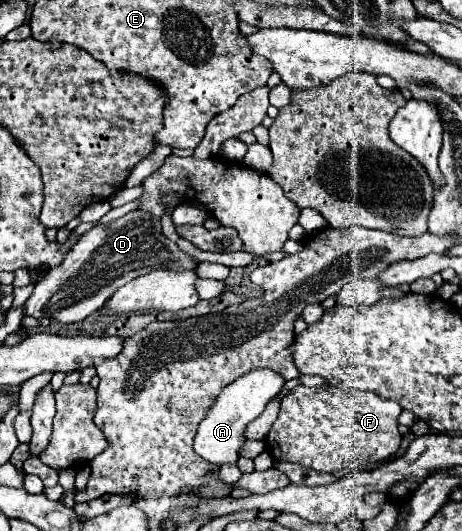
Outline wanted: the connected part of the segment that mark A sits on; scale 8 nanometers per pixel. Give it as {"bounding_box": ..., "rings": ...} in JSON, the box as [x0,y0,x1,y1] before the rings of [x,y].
{"bounding_box":[194,369,284,467],"rings":[[[256,369],[256,371],[246,373],[244,377],[236,379],[234,383],[226,385],[220,391],[220,395],[216,397],[216,401],[210,407],[204,421],[198,425],[198,431],[194,437],[194,451],[204,461],[218,465],[218,467],[236,463],[240,459],[240,449],[246,443],[244,431],[246,431],[248,423],[254,421],[256,417],[260,417],[260,413],[264,411],[268,401],[280,393],[282,385],[284,385],[284,379],[270,369]]]}

